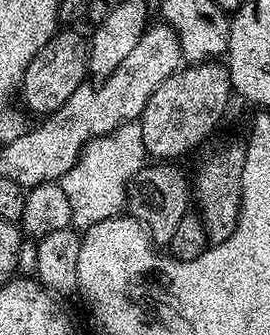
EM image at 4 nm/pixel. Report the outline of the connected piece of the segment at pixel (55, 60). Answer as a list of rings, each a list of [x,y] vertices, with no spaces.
[[[71,27],[60,28],[54,37],[47,40],[45,47],[41,47],[41,51],[37,51],[35,58],[29,63],[21,86],[21,101],[23,97],[24,103],[27,104],[26,112],[28,114],[30,114],[29,112],[39,113],[38,115],[55,113],[80,92],[80,90],[78,91],[79,84],[85,79],[88,80],[89,41],[86,36],[82,37],[81,34],[75,32],[79,31]]]

